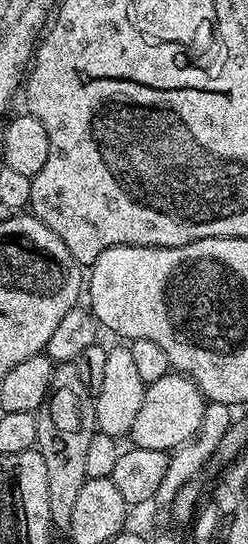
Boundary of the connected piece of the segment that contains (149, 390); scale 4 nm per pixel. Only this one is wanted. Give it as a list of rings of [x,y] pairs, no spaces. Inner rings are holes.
[[[169,374],[147,385],[142,398],[142,410],[134,418],[130,440],[137,448],[168,452],[188,443],[200,431],[206,401],[200,387],[183,374]]]

